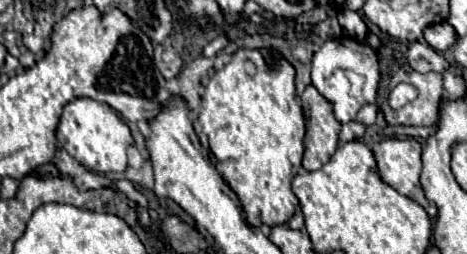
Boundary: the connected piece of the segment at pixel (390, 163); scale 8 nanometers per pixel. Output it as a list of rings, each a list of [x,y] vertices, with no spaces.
[[[385,138],[373,148],[377,160],[377,174],[383,182],[393,186],[399,194],[421,204],[429,218],[437,218],[437,208],[425,198],[419,184],[421,174],[421,144],[413,138]]]

